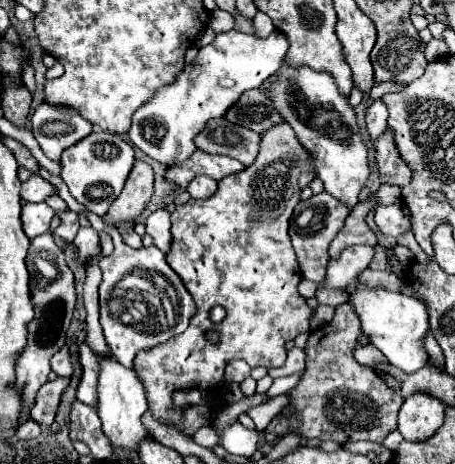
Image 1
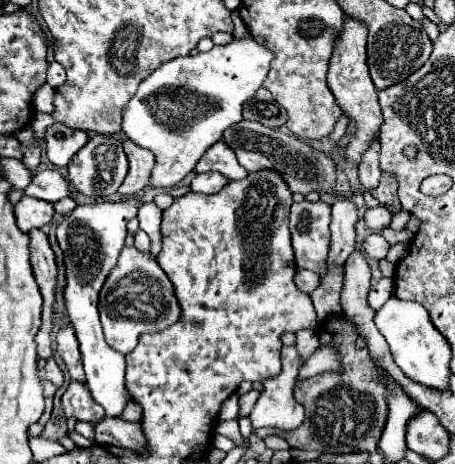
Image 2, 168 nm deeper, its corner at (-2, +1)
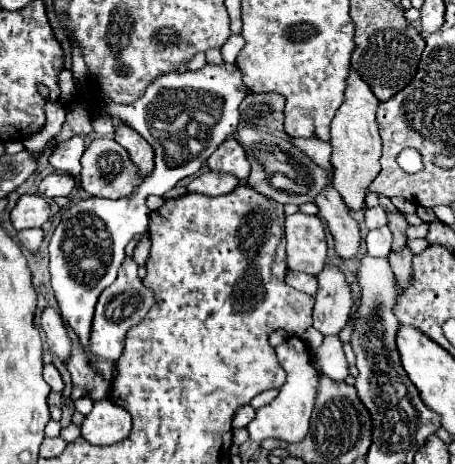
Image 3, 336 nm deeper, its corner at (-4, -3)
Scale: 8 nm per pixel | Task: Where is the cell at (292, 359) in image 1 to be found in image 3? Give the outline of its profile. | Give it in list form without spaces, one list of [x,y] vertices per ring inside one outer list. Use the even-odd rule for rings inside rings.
[[[291,336],[285,344],[277,346],[275,352],[277,352],[277,358],[279,358],[283,370],[287,372],[287,382],[283,384],[283,388],[279,390],[277,398],[271,404],[257,410],[255,418],[247,426],[249,438],[255,442],[261,442],[265,438],[277,438],[277,440],[285,440],[285,442],[301,442],[301,438],[309,430],[309,420],[311,420],[311,412],[313,412],[313,404],[315,404],[315,388],[317,388],[319,372],[311,364],[309,348],[297,336]]]

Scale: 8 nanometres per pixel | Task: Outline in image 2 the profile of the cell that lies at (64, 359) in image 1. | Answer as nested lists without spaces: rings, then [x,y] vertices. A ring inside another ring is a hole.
[[[49,358],[47,360],[47,364],[45,364],[45,378],[49,380],[49,382],[53,382],[55,386],[61,386],[63,384],[63,372],[59,370],[59,366],[57,366],[57,362],[53,360],[53,358]]]

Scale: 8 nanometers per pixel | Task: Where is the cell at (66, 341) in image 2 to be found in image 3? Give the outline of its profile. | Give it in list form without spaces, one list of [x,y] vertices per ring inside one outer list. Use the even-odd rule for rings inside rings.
[[[47,308],[41,316],[41,326],[45,330],[49,350],[65,362],[71,354],[71,338],[67,334],[67,326],[61,314],[55,308]]]

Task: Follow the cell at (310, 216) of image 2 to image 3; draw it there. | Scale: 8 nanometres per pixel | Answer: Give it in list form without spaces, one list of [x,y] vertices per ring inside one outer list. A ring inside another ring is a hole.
[[[297,212],[285,220],[287,266],[307,274],[319,274],[327,258],[325,224],[319,216]]]

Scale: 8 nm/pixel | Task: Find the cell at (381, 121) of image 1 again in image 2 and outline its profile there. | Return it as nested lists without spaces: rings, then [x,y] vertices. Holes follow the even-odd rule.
[[[379,140],[373,142],[373,146],[365,152],[365,158],[359,164],[359,182],[365,192],[373,192],[379,186],[379,166],[377,166],[377,154],[379,154]]]

